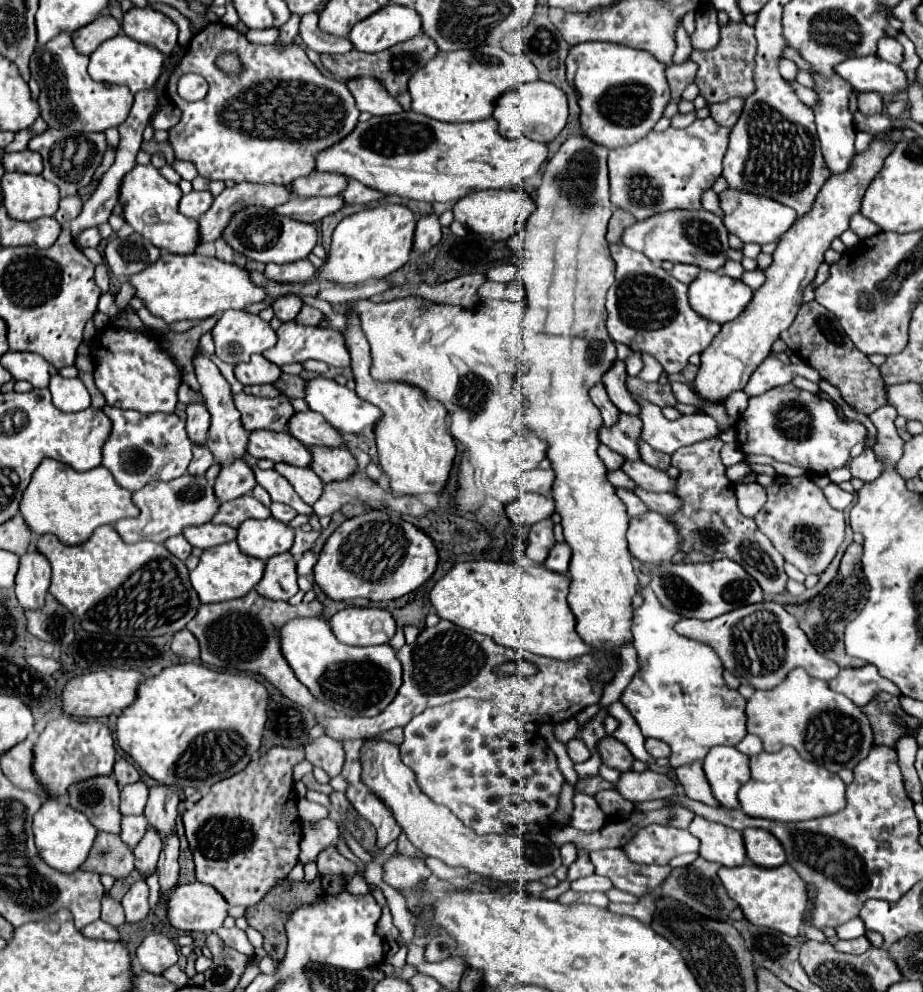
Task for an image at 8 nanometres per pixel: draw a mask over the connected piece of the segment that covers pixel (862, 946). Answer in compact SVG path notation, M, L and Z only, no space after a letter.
M863 935L863 937L857 937L857 939L849 939L849 941L837 941L835 943L835 949L839 949L841 953L865 953L867 949L871 947L869 939Z

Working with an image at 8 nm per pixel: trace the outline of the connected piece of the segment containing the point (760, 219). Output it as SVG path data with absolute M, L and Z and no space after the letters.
M725 189L723 193L719 193L719 207L723 211L723 223L727 227L729 233L737 235L743 243L771 243L777 241L797 219L797 213L787 207L781 205L769 197L761 197L755 193L743 193L737 189Z

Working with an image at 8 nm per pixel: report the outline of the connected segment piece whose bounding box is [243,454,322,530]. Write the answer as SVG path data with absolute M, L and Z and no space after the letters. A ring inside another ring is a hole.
M246 454L243 460L252 468L255 473L255 481L271 495L271 501L281 501L281 503L287 503L291 505L298 514L310 516L310 525L313 530L322 530L319 523L319 517L313 511L313 508L309 505L305 505L299 495L295 493L295 489L291 487L291 483L281 477L275 469L269 469L269 471L263 471L257 466L257 460L254 457Z

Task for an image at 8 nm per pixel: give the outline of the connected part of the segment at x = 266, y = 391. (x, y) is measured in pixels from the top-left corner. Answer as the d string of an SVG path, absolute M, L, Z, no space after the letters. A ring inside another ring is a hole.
M253 385L253 387L245 387L243 391L245 391L245 393L247 393L247 391L255 391L253 395L259 395L259 397L271 397L271 399L281 395L279 389L277 389L275 385Z

